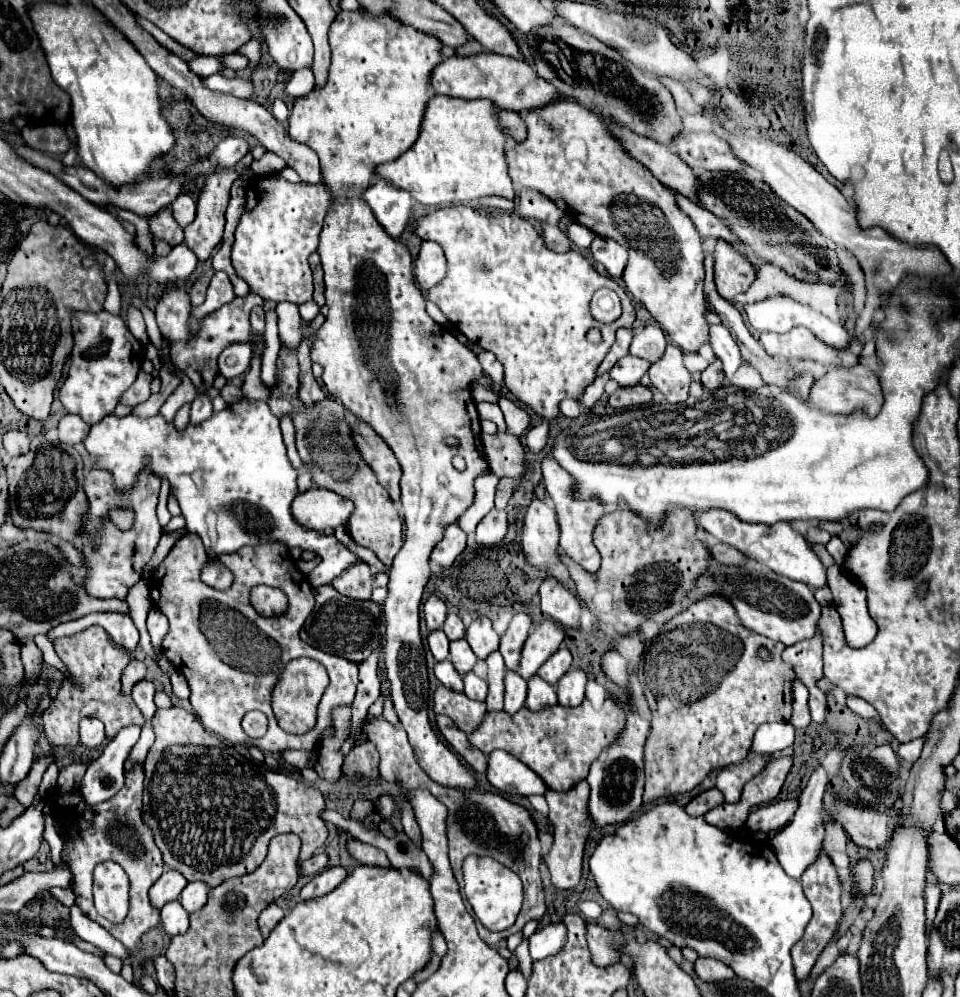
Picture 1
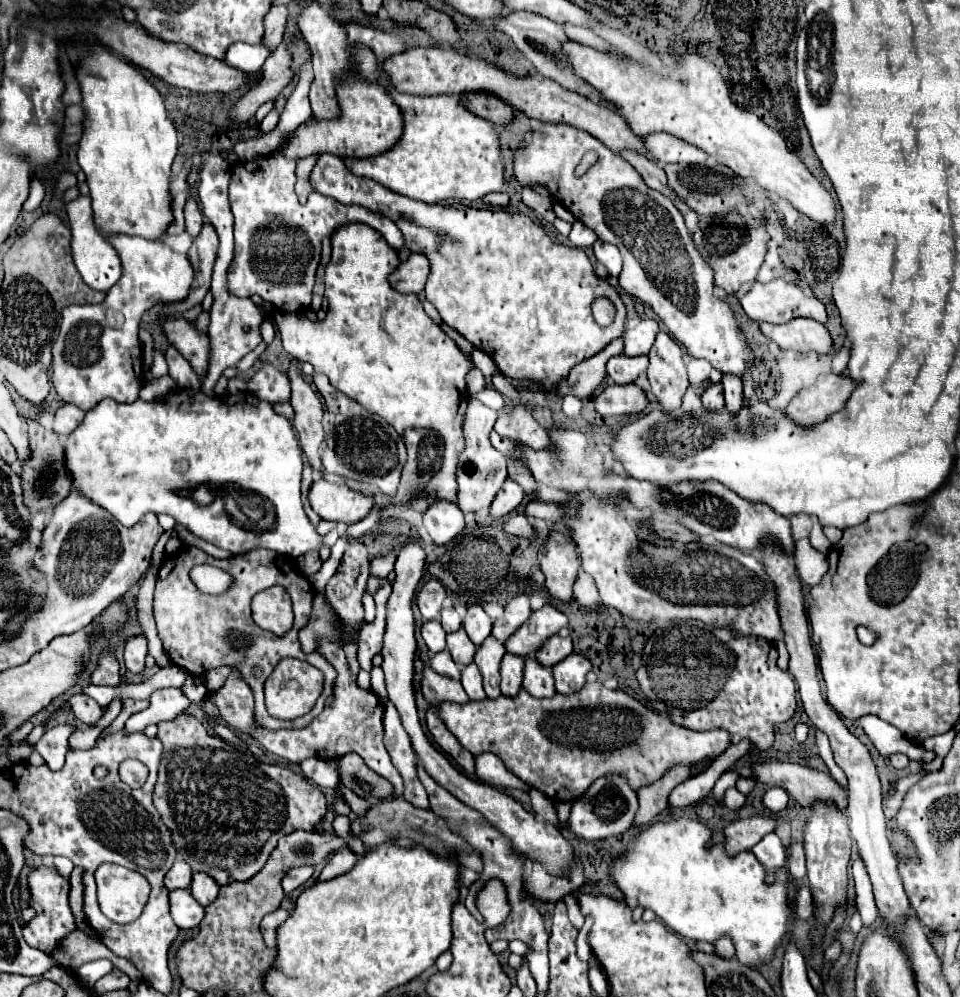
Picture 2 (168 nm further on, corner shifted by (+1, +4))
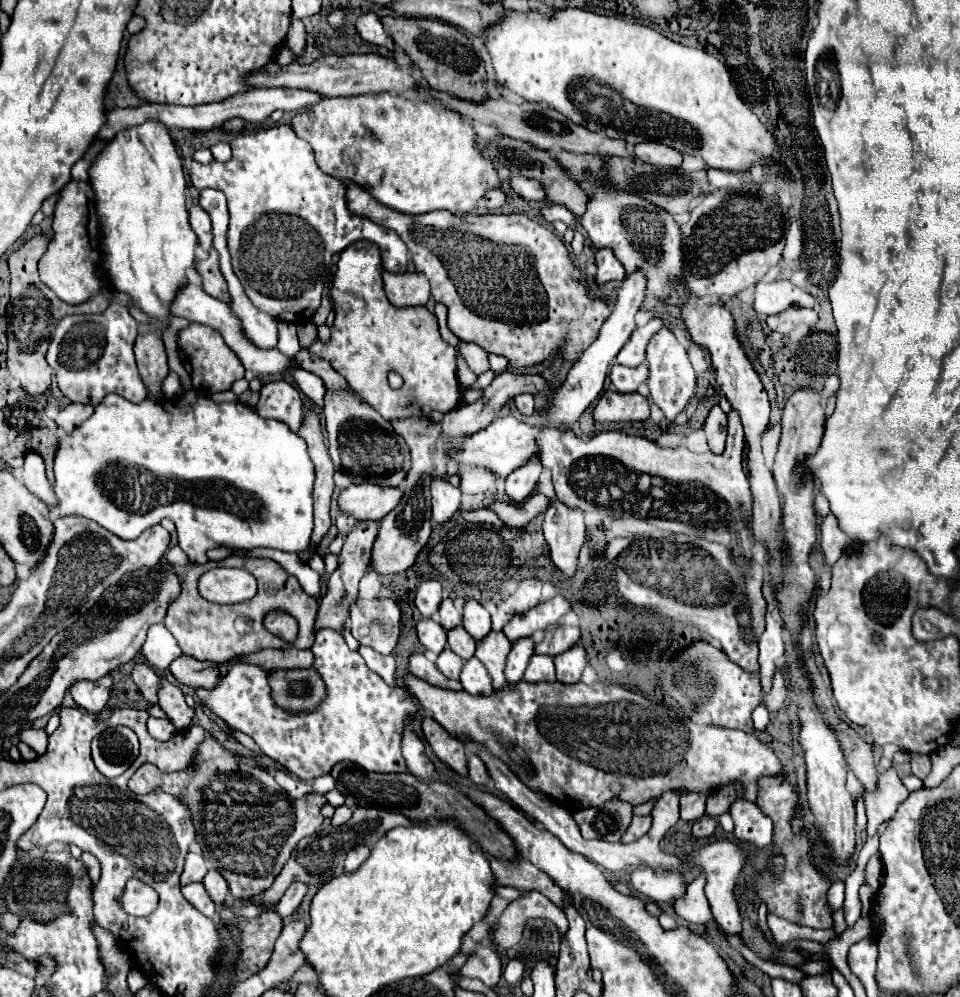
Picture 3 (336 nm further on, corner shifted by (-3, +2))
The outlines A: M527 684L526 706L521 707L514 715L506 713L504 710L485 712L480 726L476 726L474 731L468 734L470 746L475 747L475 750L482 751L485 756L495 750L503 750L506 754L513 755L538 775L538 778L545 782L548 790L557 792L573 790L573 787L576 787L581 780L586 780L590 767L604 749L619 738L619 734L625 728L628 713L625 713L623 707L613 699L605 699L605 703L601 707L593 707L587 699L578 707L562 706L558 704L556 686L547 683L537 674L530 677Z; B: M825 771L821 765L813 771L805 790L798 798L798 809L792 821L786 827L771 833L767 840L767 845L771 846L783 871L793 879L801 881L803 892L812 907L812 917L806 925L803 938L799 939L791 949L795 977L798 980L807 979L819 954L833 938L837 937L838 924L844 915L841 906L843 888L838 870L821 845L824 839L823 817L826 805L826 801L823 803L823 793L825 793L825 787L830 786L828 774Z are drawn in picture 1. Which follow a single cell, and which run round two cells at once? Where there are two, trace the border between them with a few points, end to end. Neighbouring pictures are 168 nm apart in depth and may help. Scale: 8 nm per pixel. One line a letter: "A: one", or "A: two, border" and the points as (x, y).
A: two, border (557, 704), (545, 706), (539, 710), (531, 710), (526, 706)
B: two, border (821, 848), (812, 863), (802, 873), (800, 879)

